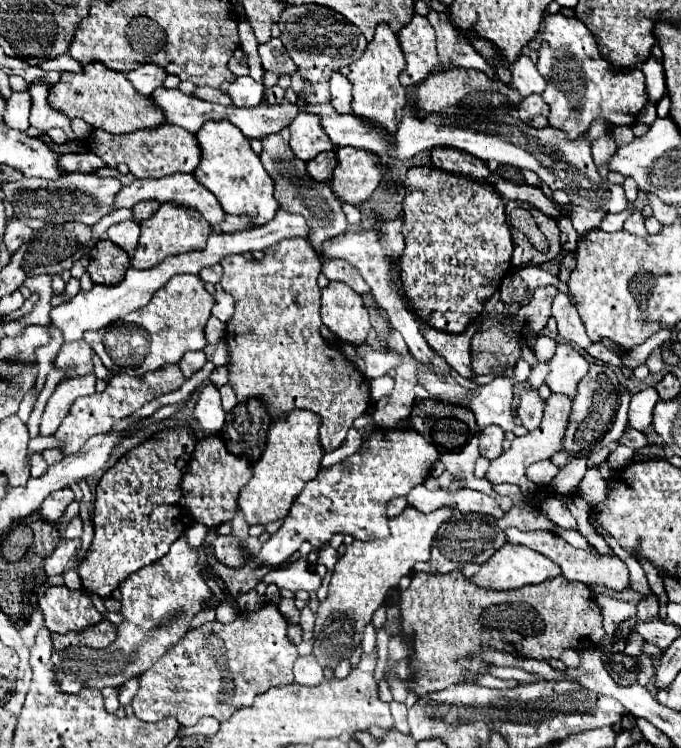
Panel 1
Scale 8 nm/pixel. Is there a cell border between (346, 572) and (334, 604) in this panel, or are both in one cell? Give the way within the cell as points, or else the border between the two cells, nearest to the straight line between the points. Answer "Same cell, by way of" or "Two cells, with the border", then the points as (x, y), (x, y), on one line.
Same cell, by way of (343, 589)

